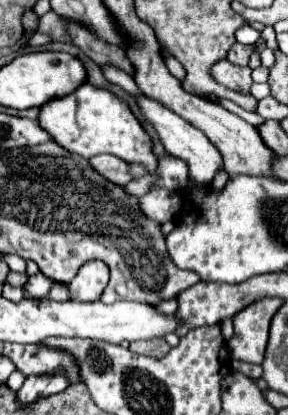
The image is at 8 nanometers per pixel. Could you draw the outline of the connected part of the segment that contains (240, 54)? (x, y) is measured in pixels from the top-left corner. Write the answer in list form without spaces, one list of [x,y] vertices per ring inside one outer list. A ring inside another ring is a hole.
[[[234,43],[232,49],[228,51],[228,59],[230,59],[234,65],[244,67],[244,65],[248,65],[248,59],[250,59],[250,55],[254,53],[254,49],[256,49],[256,45],[240,45],[240,43]]]

